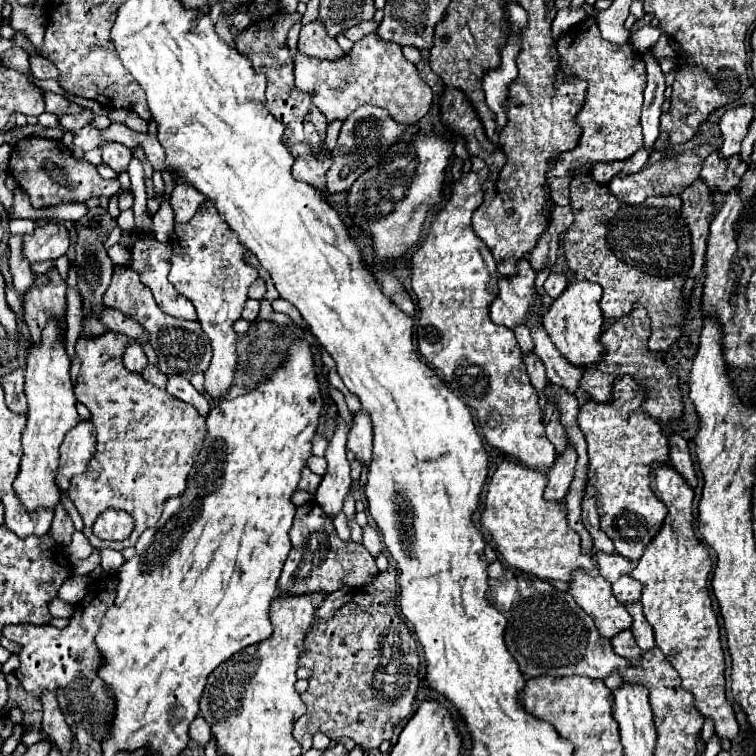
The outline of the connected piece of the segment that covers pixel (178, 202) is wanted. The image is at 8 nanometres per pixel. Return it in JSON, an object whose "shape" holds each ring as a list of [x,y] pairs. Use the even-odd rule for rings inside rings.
{"shape":[[[178,183],[178,187],[174,187],[170,197],[174,215],[176,215],[174,221],[188,223],[204,201],[206,201],[206,195],[198,195],[198,191],[194,191],[194,187],[186,187],[186,183]]]}

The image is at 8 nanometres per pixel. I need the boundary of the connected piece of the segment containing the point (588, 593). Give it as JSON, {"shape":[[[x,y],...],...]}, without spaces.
{"shape":[[[574,571],[570,581],[570,595],[594,619],[600,635],[612,639],[618,631],[632,627],[632,615],[612,595],[612,587],[600,575]]]}

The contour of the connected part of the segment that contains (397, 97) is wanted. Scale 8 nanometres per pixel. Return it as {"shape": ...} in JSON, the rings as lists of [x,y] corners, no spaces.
{"shape":[[[370,33],[354,43],[348,55],[336,61],[310,59],[300,51],[294,55],[296,87],[304,93],[312,93],[314,105],[326,115],[328,121],[344,121],[352,111],[364,103],[386,109],[398,123],[418,123],[434,101],[432,89],[420,79],[418,69],[404,59],[398,43],[382,41],[376,33]]]}

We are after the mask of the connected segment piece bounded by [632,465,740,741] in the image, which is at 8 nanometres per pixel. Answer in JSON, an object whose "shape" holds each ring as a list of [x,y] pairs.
{"shape":[[[660,465],[654,469],[654,495],[668,507],[668,517],[632,571],[632,579],[642,583],[640,603],[644,607],[644,617],[654,627],[656,647],[678,671],[682,687],[694,695],[696,709],[704,717],[712,719],[714,731],[720,739],[732,741],[740,727],[724,691],[720,629],[706,583],[712,569],[712,559],[692,527],[694,491],[672,467]]]}

